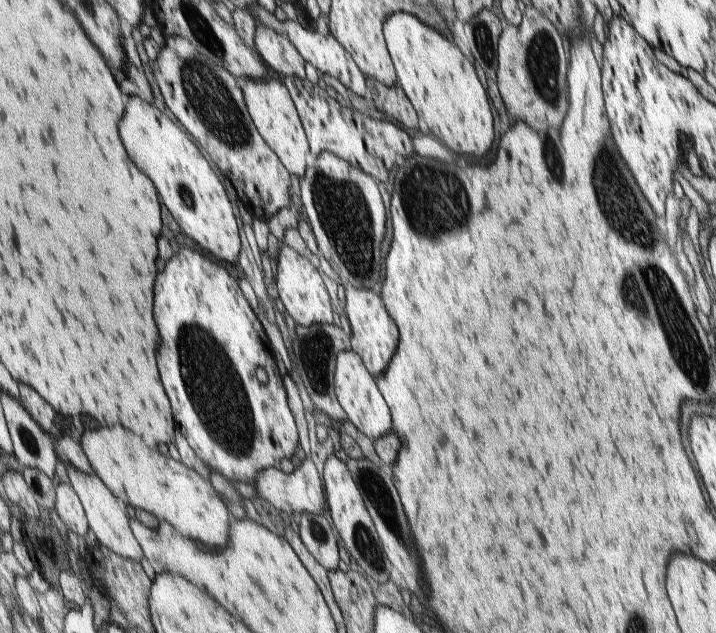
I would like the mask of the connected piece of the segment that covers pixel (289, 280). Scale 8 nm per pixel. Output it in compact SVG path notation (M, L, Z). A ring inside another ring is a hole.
M283 244L278 255L278 266L276 270L276 282L280 300L284 302L288 314L302 324L304 328L310 328L312 324L332 324L332 306L326 286L322 281L320 271L312 266L312 262L304 256L294 252L292 248Z

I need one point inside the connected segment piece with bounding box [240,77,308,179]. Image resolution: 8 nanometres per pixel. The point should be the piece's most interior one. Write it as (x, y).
(273, 112)

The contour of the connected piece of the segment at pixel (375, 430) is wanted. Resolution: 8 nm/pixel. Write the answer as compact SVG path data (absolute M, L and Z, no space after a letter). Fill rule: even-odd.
M352 348L344 352L340 351L337 356L336 370L334 370L334 388L342 410L347 414L347 419L372 441L382 438L382 434L390 432L392 420L390 420L388 404L382 398L382 394L378 392L374 378L364 366L360 356Z

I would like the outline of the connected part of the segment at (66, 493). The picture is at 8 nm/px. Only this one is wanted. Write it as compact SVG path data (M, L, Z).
M58 482L57 488L57 512L66 524L65 527L78 534L82 539L90 532L91 528L91 522L84 503L72 483Z

